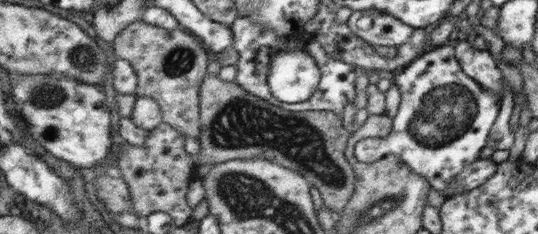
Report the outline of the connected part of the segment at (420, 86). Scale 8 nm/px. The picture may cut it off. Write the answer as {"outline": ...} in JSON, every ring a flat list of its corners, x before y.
{"outline":[[451,45,427,49,392,80,401,92,401,102,395,117,392,118,391,130,380,140,374,137,360,140,354,150,356,157,359,162,369,164,383,159,386,155,394,155,418,176,427,178,430,186,439,193,441,190,449,190,448,187,452,186,459,174,467,170,472,163,484,160,483,156,487,156,487,148,491,148,487,146,487,138,501,109,502,98,499,98,499,94,483,88,465,72]]}

